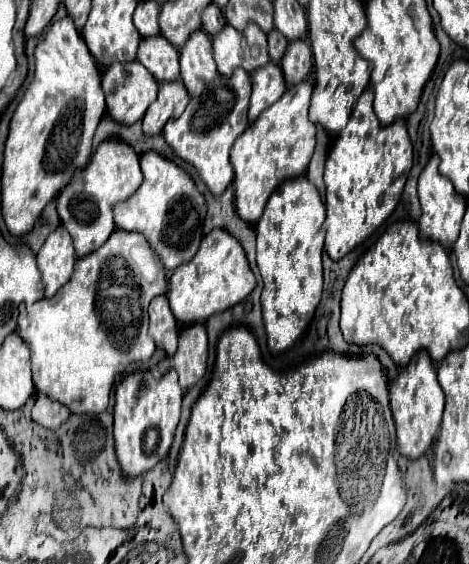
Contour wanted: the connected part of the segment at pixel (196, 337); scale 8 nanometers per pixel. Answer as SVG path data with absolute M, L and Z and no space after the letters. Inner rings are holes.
M195 323L181 331L177 353L171 357L173 369L179 373L181 389L193 387L207 369L207 333L205 325Z

